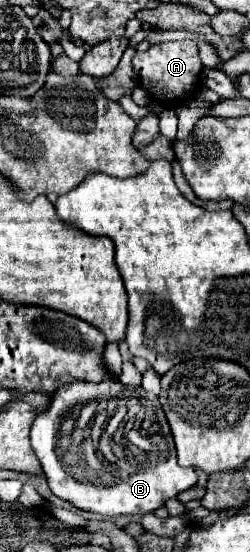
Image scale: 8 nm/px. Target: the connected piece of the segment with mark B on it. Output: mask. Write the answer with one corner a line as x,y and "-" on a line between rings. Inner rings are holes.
105,380
99,384
73,382
61,386
59,392
53,394
51,408
33,422
31,446
43,466
49,488
55,496
71,502
79,510
97,512
103,516
135,516
155,512
167,500
197,484
195,470
181,468
177,464
173,436
169,432
169,424
165,420
159,398
153,392
143,390
141,386
129,388
117,380
-
87,406
89,416
81,416
81,410
-
105,444
109,444
109,450
115,458
101,452
101,448
107,448

